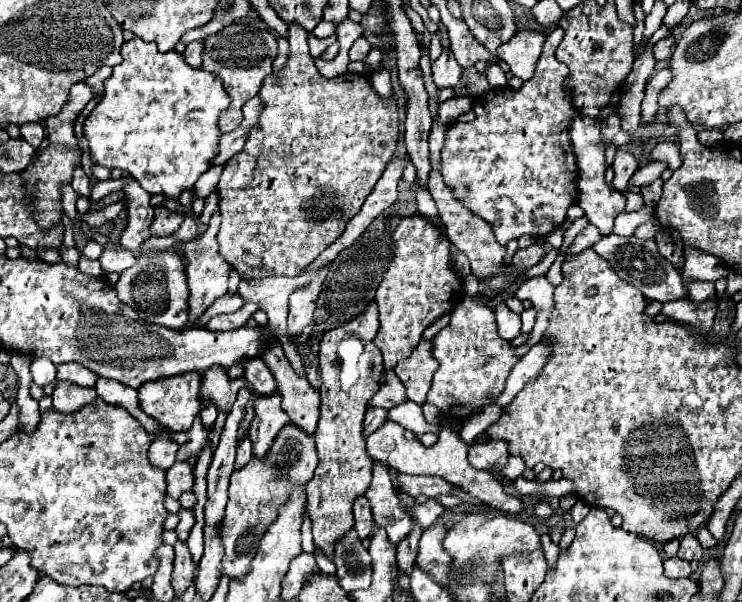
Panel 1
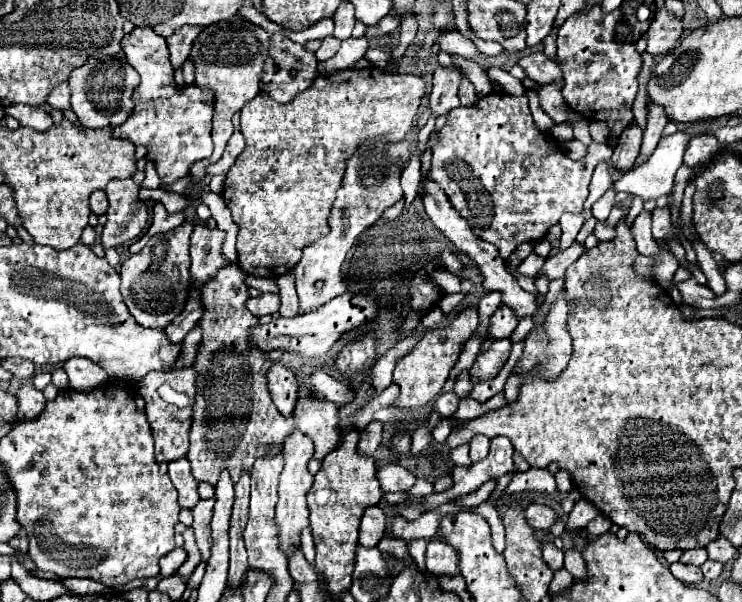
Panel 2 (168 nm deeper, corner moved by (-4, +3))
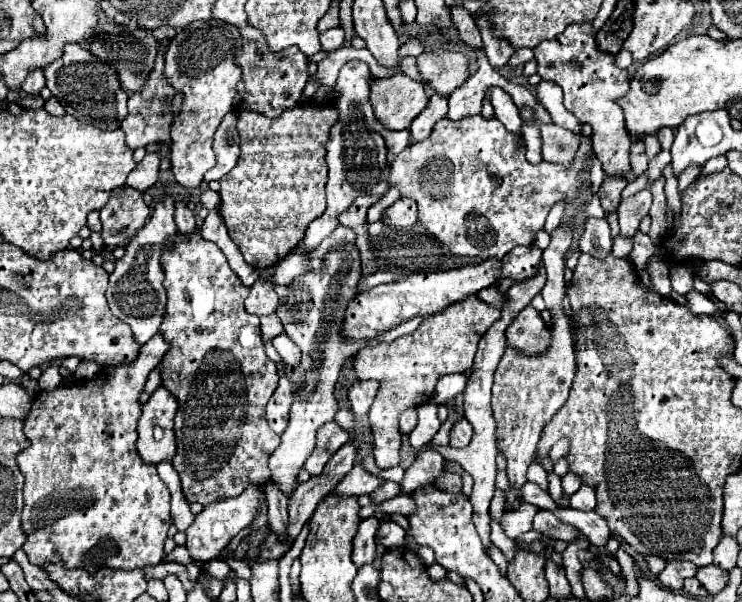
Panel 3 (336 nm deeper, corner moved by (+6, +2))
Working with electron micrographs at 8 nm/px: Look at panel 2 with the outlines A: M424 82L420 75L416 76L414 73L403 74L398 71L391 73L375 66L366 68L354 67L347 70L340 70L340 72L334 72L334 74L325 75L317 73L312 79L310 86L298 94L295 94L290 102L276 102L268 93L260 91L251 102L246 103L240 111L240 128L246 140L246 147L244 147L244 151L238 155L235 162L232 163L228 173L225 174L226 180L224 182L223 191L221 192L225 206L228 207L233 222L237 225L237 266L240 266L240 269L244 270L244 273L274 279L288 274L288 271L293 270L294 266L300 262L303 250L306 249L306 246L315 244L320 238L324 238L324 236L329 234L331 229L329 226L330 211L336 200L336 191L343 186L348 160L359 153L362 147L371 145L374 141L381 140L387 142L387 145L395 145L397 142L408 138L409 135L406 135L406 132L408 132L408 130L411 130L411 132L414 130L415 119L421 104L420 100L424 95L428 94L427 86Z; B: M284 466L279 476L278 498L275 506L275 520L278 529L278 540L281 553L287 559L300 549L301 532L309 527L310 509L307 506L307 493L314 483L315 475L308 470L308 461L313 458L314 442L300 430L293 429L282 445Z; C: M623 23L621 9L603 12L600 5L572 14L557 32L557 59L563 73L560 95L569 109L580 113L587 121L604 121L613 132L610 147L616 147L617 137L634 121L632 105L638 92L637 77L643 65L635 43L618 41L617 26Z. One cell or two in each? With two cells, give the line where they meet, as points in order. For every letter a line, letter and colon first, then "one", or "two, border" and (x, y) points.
A: one
B: one
C: one

